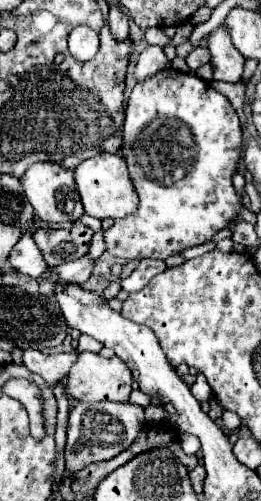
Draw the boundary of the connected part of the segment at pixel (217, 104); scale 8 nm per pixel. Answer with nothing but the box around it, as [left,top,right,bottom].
[106,69,244,261]

